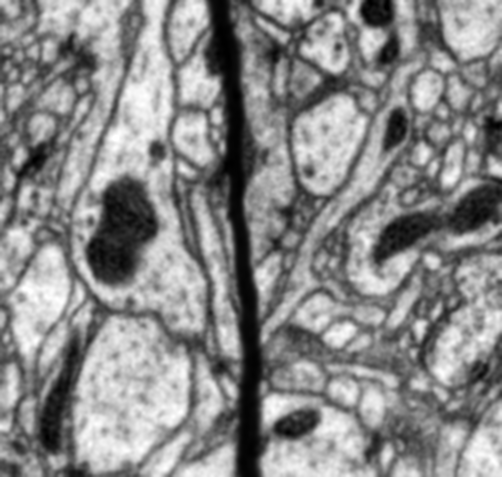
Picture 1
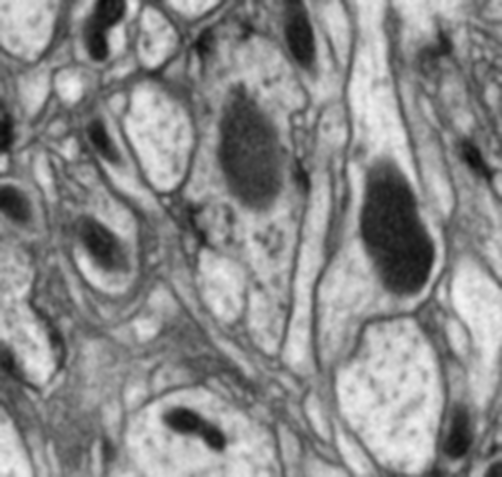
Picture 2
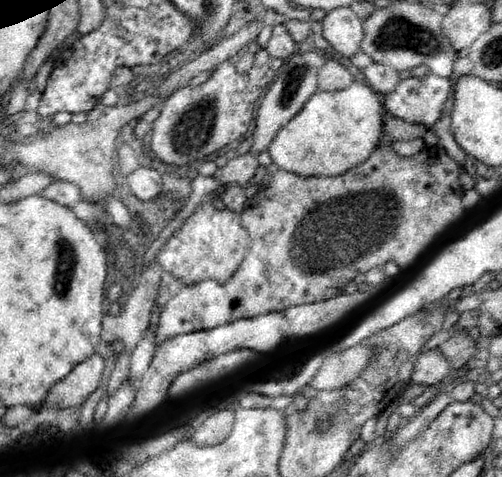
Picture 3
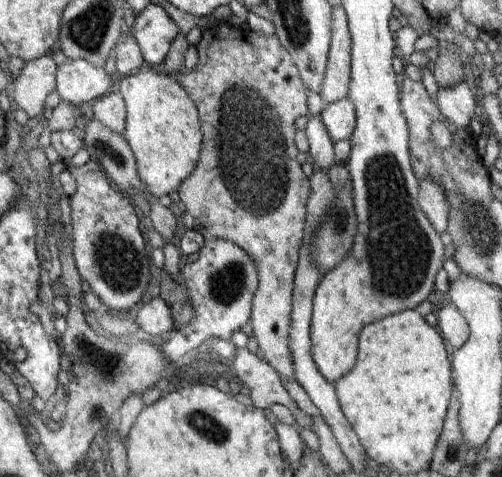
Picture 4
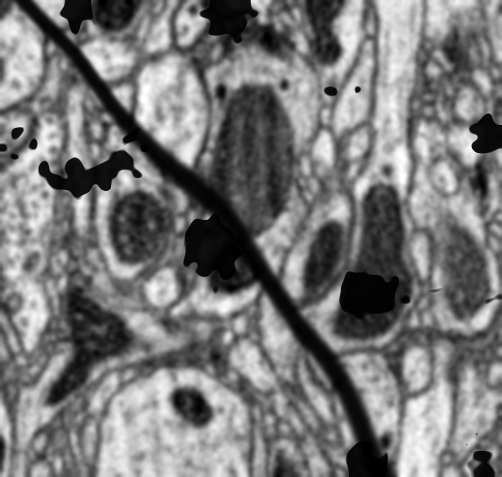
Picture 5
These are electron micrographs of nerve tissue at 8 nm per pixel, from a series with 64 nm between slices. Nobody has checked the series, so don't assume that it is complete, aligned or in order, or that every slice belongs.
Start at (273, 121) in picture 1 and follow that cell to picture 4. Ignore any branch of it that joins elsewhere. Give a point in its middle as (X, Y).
(248, 188)

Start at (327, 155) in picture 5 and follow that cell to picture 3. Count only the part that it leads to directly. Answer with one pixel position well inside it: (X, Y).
(265, 333)

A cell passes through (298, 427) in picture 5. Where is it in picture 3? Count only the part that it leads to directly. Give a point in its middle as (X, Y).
(128, 329)

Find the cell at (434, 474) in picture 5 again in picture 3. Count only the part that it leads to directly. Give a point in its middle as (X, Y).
(253, 448)

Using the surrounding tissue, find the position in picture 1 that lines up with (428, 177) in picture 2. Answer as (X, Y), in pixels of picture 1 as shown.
(83, 175)

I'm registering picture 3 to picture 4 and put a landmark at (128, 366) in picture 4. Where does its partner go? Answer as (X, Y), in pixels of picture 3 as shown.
(95, 178)

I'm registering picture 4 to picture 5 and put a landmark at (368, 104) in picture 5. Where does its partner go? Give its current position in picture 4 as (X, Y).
(351, 75)

